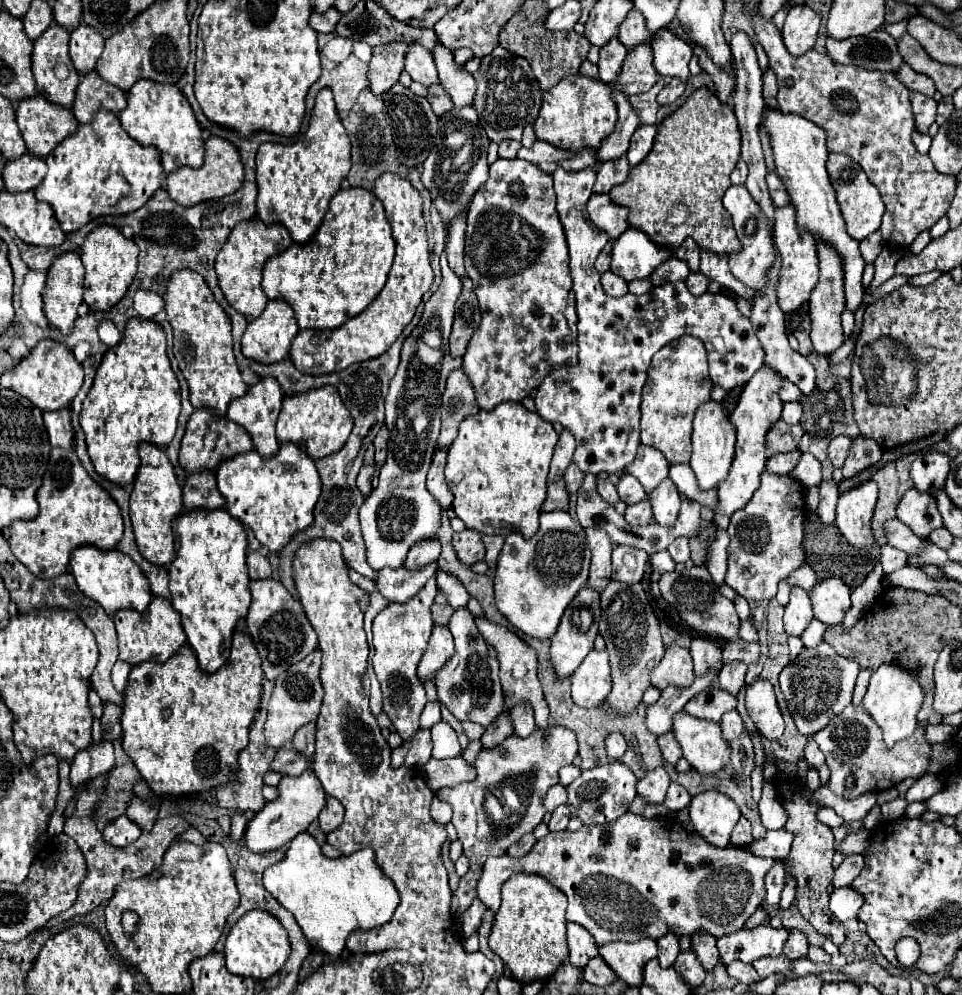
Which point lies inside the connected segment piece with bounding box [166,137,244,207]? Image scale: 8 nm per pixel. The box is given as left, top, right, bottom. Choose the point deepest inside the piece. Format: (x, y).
(222, 173)

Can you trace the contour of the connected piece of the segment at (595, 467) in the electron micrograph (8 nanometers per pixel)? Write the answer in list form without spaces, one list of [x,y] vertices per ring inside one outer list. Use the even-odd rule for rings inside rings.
[[[558,167],[552,177],[554,177],[554,189],[558,197],[558,215],[564,225],[568,251],[570,251],[568,265],[570,265],[570,277],[574,283],[574,293],[576,293],[576,307],[578,307],[578,359],[580,363],[576,367],[564,367],[562,371],[552,371],[550,375],[546,375],[546,379],[542,381],[534,397],[536,413],[542,419],[548,419],[550,423],[560,423],[564,429],[568,429],[574,435],[576,439],[574,463],[578,465],[582,473],[622,475],[626,467],[632,463],[634,453],[640,445],[640,439],[638,439],[640,395],[642,395],[642,385],[646,381],[650,361],[656,351],[660,351],[666,343],[682,335],[694,335],[702,339],[708,351],[712,383],[724,391],[732,391],[736,387],[746,385],[756,373],[756,369],[764,363],[762,345],[758,343],[758,337],[754,335],[754,329],[750,327],[748,317],[744,317],[736,309],[734,299],[722,293],[718,295],[704,293],[700,297],[694,297],[688,293],[684,281],[664,283],[660,287],[654,287],[654,291],[640,297],[638,295],[624,295],[620,299],[608,297],[606,291],[602,289],[600,273],[594,267],[598,253],[608,243],[608,235],[600,231],[588,219],[588,213],[586,213],[586,201],[592,195],[596,171],[592,167],[586,167],[580,171],[566,171]]]

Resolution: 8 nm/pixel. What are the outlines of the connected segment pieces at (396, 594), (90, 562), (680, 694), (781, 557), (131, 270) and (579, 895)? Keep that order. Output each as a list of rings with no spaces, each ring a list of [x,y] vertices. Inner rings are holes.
[[[436,561],[424,567],[422,571],[406,571],[404,567],[382,569],[378,571],[378,579],[376,579],[378,591],[382,597],[390,599],[390,603],[406,603],[422,589],[426,579],[430,579],[436,573],[436,569],[438,569]]]
[[[90,545],[76,547],[70,555],[70,571],[76,579],[78,589],[86,597],[98,601],[110,615],[114,615],[120,609],[134,609],[142,613],[152,601],[150,583],[146,583],[146,575],[142,575],[142,569],[128,555],[122,555],[118,549],[98,551]]]
[[[696,677],[696,681],[688,687],[688,689],[678,689],[678,687],[666,687],[662,697],[658,699],[658,703],[650,705],[644,717],[646,729],[650,733],[654,733],[656,737],[664,735],[670,731],[672,723],[674,723],[674,715],[678,715],[678,711],[684,709],[684,705],[698,695],[700,691],[708,689],[712,685],[710,677]]]
[[[762,475],[760,487],[752,499],[738,509],[728,525],[728,573],[726,583],[744,599],[768,601],[776,595],[778,583],[804,563],[802,529],[804,529],[804,495],[802,485],[792,475]]]
[[[102,225],[90,231],[86,235],[82,247],[80,247],[80,257],[86,267],[86,277],[84,277],[84,303],[88,303],[92,309],[106,311],[112,305],[116,305],[124,293],[128,291],[134,275],[136,275],[136,265],[138,265],[138,245],[132,239],[126,239],[116,227],[112,225]]]
[[[628,811],[620,819],[606,825],[582,825],[576,833],[548,833],[544,839],[536,841],[528,855],[520,859],[512,859],[508,855],[488,857],[482,869],[482,877],[476,885],[476,897],[482,905],[486,905],[486,909],[496,913],[500,907],[502,883],[514,873],[536,873],[548,879],[568,897],[566,919],[588,929],[598,945],[614,941],[630,943],[640,939],[658,941],[666,933],[674,933],[678,939],[692,937],[698,931],[722,937],[744,929],[746,921],[762,907],[766,899],[764,879],[776,861],[778,859],[758,857],[734,845],[716,849],[708,845],[698,833],[688,833],[678,827],[678,821],[672,817],[646,819]]]

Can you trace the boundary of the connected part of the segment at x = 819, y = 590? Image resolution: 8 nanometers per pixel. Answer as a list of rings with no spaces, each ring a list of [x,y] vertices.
[[[838,577],[820,581],[812,591],[812,609],[814,617],[824,625],[840,625],[846,611],[850,609],[850,589]]]

